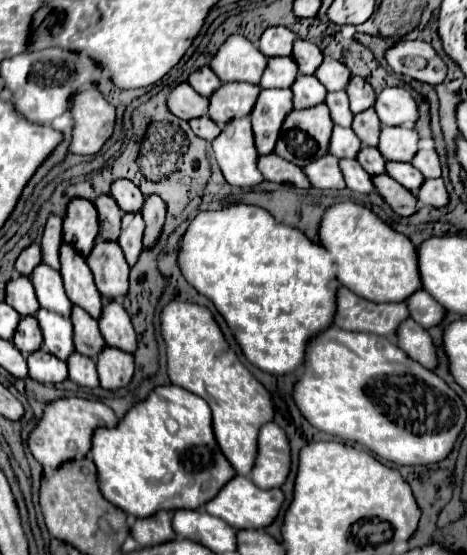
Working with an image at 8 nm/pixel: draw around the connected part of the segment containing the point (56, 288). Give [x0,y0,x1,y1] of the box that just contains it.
[30,264,72,316]

